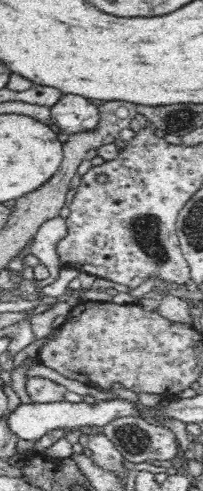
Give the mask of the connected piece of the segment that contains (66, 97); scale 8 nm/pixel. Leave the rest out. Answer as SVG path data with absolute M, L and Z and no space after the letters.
M64 94L50 111L53 122L69 135L91 132L100 125L98 107L83 96Z

